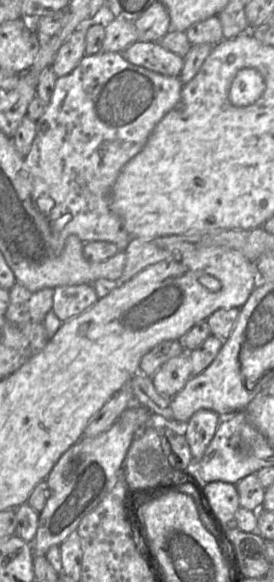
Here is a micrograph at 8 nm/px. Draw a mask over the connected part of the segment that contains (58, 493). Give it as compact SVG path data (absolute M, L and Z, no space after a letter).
M129 407L107 431L93 438L82 436L78 442L62 454L45 480L48 484L49 497L43 510L39 512L37 531L33 541L29 543L34 555L45 555L51 546L59 546L73 531L77 530L82 518L96 508L112 490L132 441L142 429L150 426L150 415L151 413L146 407Z

